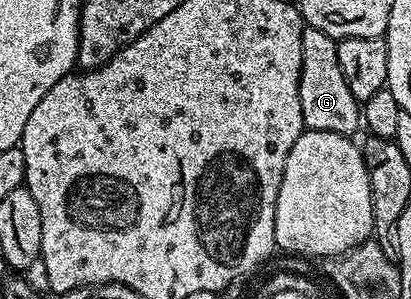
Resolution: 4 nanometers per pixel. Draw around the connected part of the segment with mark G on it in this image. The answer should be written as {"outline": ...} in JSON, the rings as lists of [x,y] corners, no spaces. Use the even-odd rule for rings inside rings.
{"outline":[[[306,27],[301,36],[301,50],[303,59],[299,79],[299,107],[303,107],[306,130],[353,135],[357,128],[362,128],[363,109],[347,88],[347,79],[343,79],[337,41],[323,31]]]}

